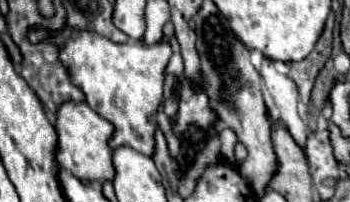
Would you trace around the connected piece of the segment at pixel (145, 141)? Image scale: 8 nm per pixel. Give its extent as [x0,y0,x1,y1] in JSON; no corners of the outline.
[28,26,172,156]

